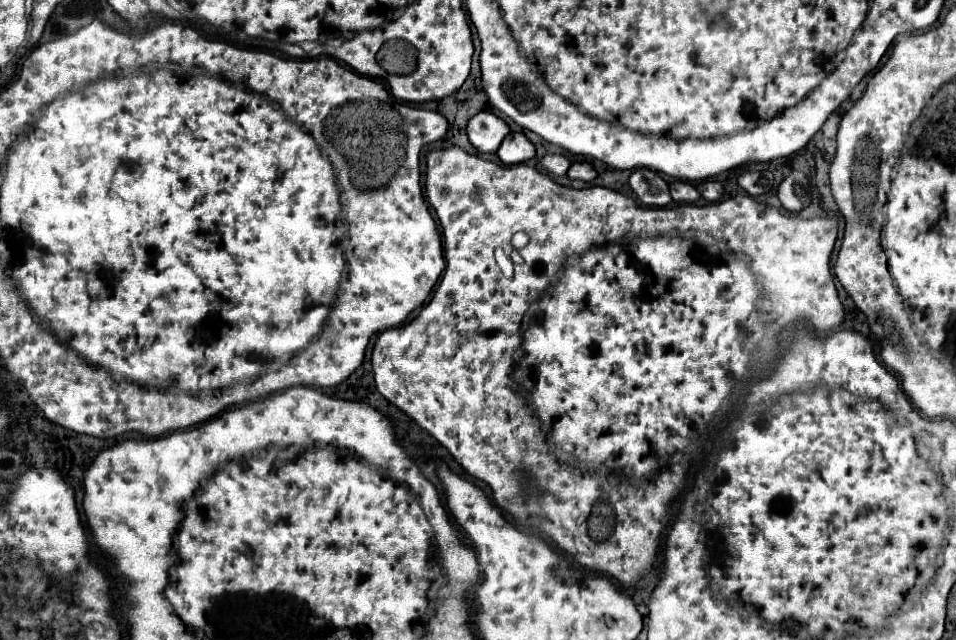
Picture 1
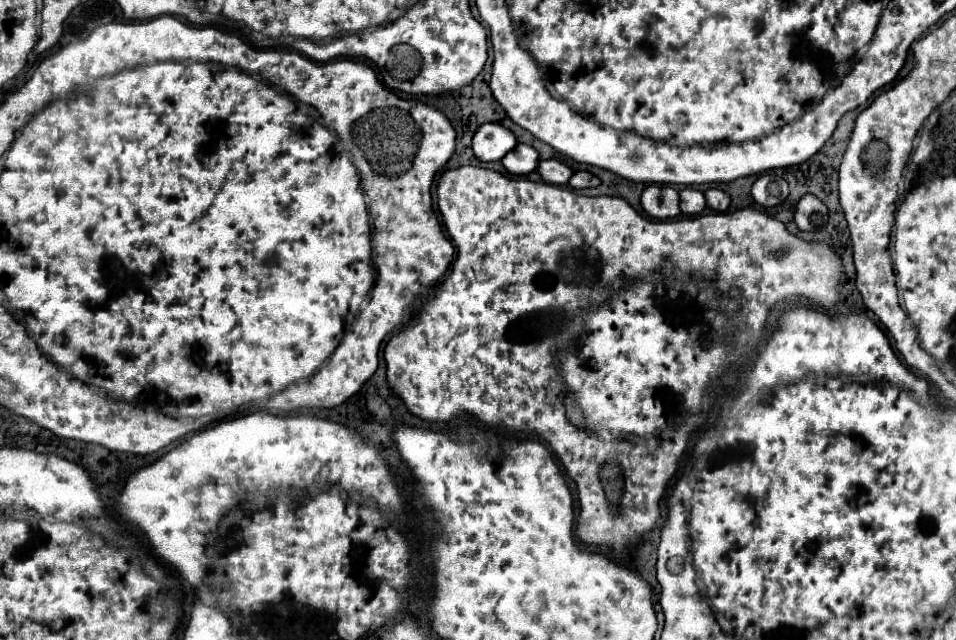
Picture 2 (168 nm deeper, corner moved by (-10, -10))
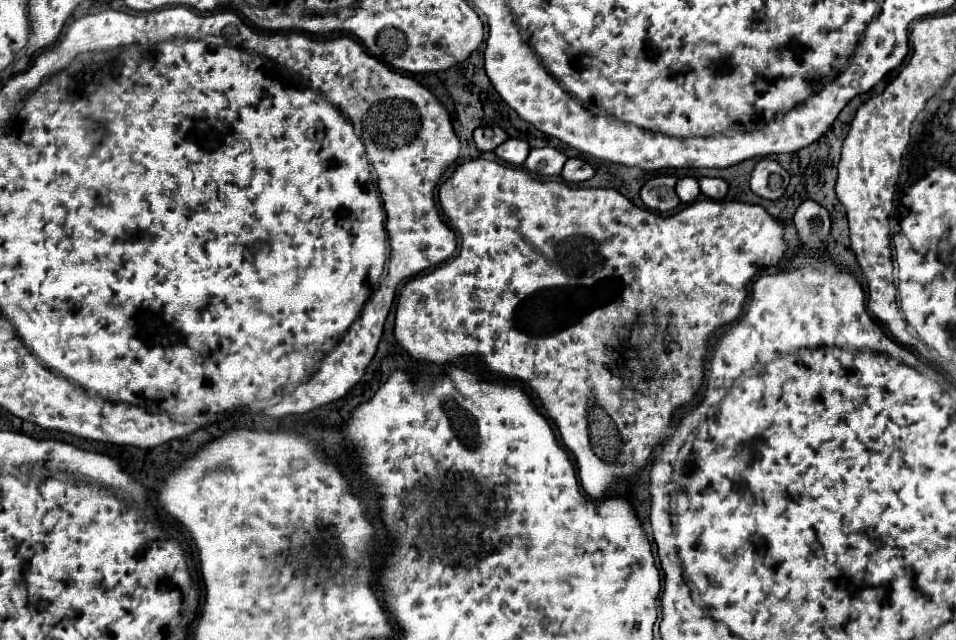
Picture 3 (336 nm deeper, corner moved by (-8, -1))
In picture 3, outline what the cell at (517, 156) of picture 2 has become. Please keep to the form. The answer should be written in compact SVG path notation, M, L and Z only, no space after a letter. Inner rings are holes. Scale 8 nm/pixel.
M508 138L502 146L498 146L494 150L494 154L500 160L504 160L504 162L508 162L512 166L522 166L528 152L530 152L530 146L524 140L518 140L518 138Z

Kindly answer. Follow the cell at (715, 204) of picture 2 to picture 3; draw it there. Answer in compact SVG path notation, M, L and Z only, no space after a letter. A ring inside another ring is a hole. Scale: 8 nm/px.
M700 178L700 190L712 200L722 200L728 192L728 184L722 178Z

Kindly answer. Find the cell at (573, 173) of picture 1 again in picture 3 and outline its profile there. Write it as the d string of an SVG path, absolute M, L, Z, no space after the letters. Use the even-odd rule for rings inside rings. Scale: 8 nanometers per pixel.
M572 158L572 160L566 162L566 166L562 170L562 176L568 182L584 182L584 180L594 176L594 168L590 164L578 160L578 158Z

